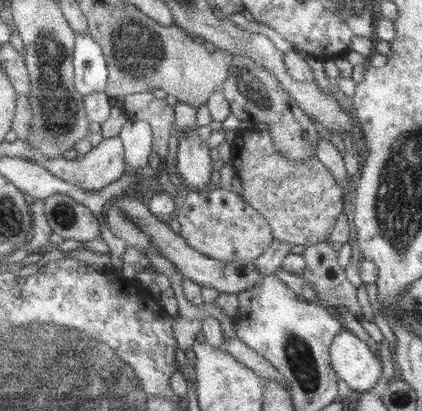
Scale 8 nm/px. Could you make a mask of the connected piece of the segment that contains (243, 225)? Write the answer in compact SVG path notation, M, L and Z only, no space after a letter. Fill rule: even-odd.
M225 188L192 189L177 211L176 219L181 225L180 235L190 247L220 261L244 259L253 262L274 238L268 220L236 191Z

